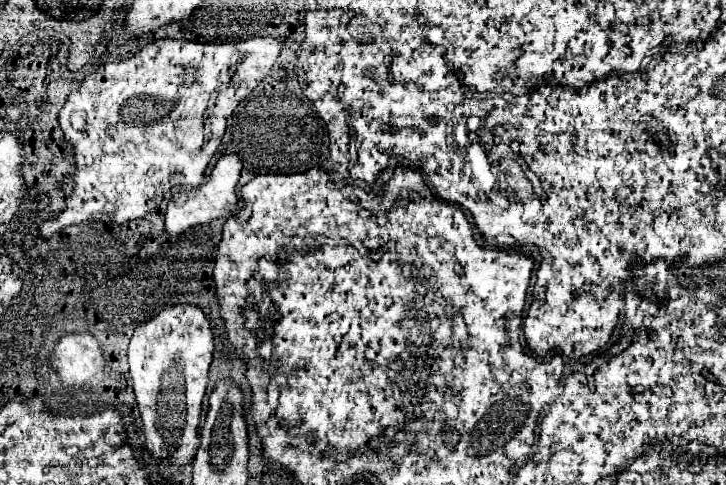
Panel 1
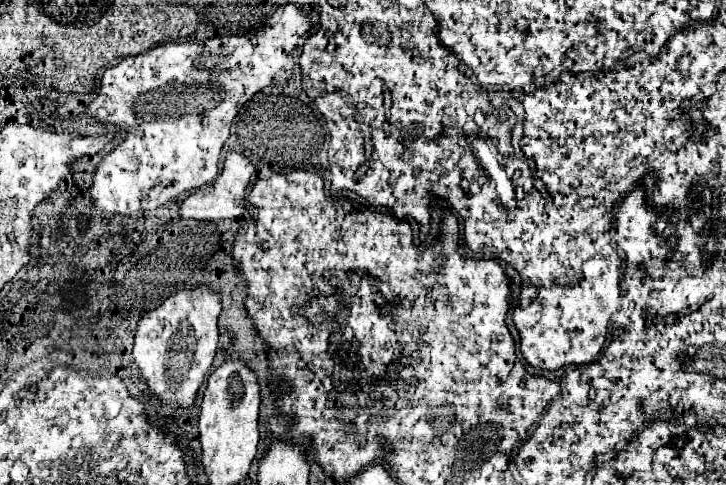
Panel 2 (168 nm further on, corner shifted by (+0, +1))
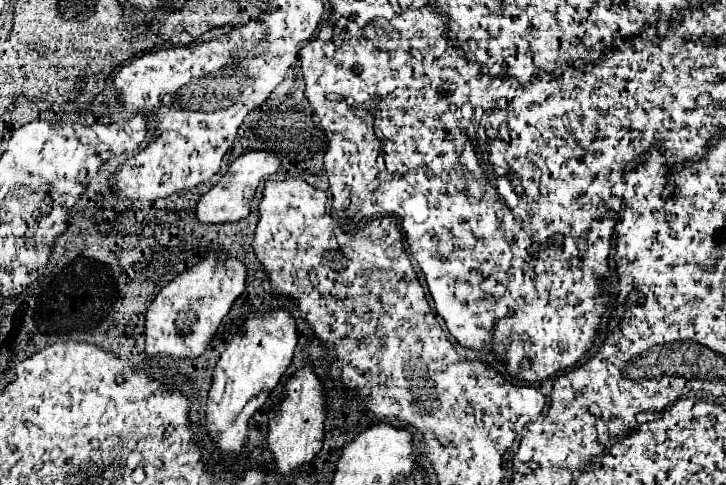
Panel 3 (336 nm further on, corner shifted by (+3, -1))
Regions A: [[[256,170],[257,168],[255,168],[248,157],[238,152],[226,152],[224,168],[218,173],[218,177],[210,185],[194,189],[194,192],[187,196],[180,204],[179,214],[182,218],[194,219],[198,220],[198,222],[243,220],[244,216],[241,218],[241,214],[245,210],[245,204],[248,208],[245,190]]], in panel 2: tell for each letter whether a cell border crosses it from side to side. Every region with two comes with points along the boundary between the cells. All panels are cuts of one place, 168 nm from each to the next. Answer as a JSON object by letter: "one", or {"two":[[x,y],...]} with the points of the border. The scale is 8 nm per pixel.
{"A":"one"}

